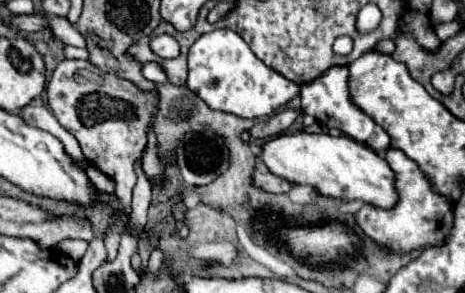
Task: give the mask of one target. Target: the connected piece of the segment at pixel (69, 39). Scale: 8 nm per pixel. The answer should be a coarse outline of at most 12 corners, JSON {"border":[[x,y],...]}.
{"border":[[47,16],[48,28],[61,42],[85,48],[85,38],[66,18]]}

